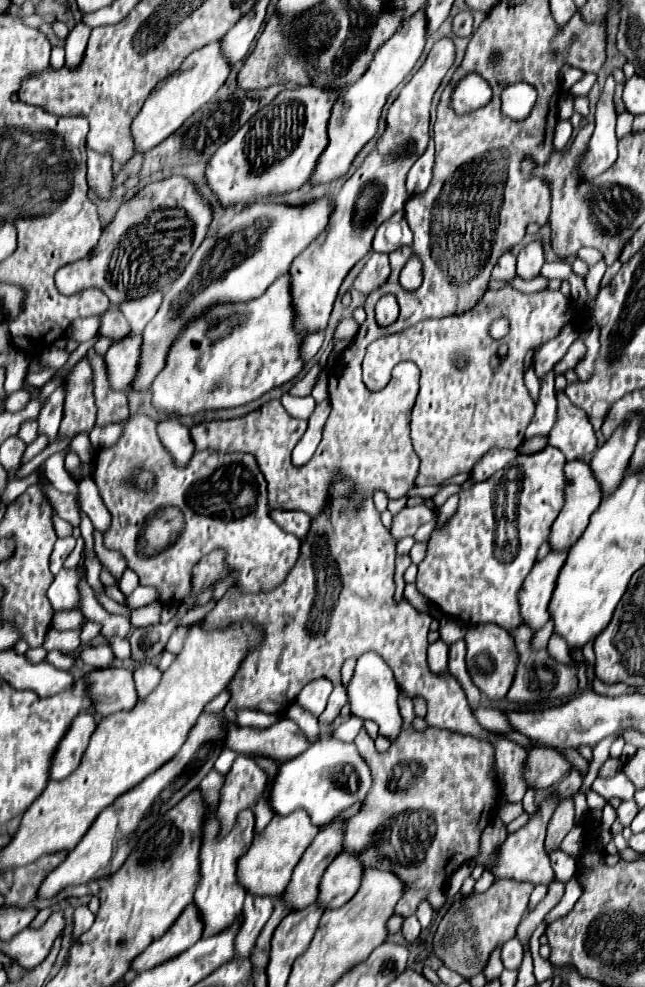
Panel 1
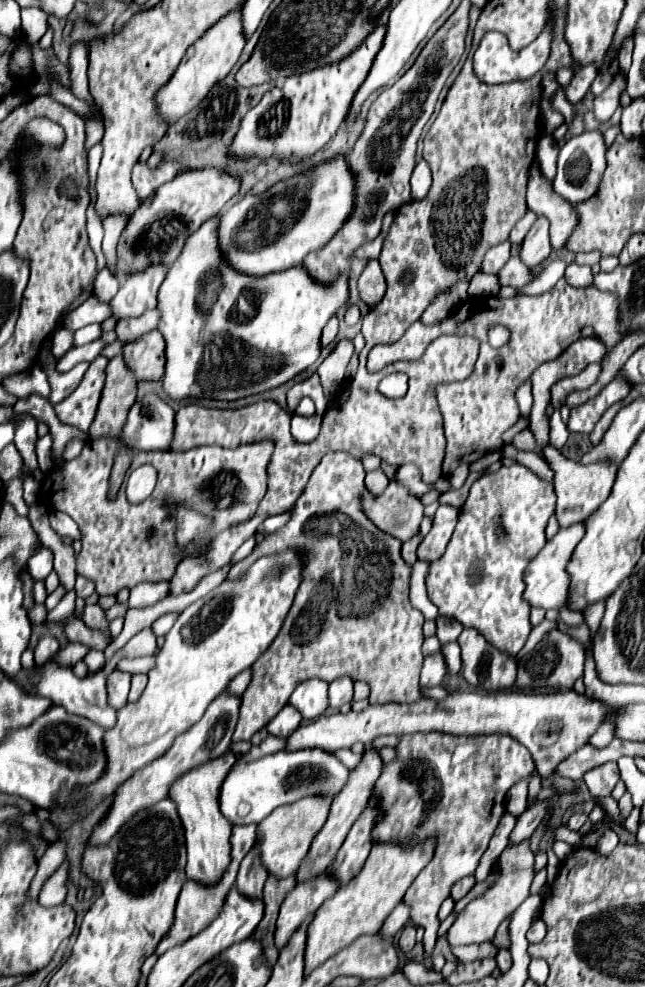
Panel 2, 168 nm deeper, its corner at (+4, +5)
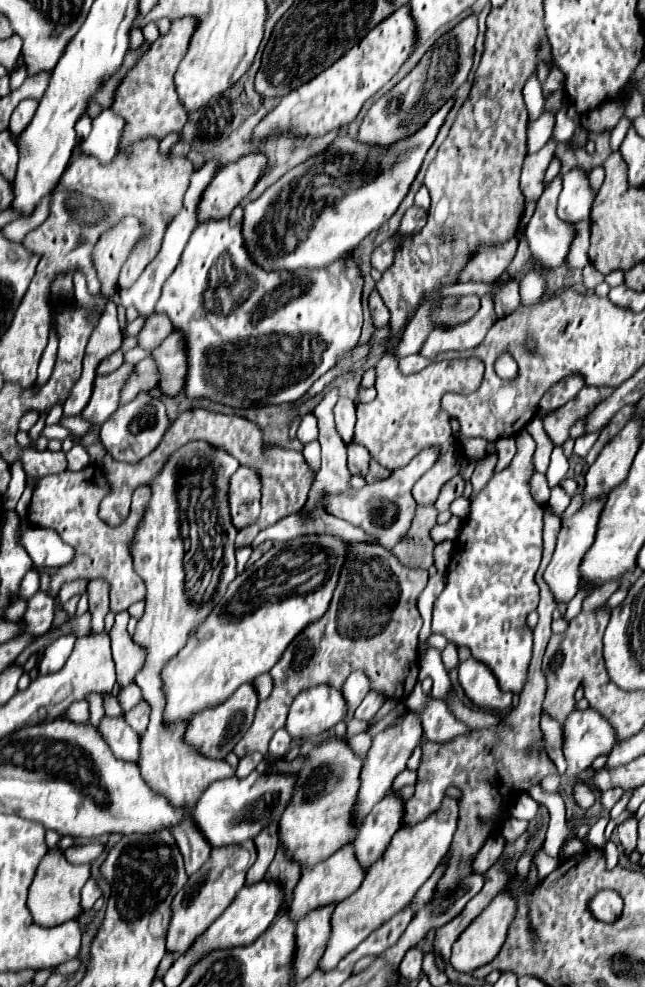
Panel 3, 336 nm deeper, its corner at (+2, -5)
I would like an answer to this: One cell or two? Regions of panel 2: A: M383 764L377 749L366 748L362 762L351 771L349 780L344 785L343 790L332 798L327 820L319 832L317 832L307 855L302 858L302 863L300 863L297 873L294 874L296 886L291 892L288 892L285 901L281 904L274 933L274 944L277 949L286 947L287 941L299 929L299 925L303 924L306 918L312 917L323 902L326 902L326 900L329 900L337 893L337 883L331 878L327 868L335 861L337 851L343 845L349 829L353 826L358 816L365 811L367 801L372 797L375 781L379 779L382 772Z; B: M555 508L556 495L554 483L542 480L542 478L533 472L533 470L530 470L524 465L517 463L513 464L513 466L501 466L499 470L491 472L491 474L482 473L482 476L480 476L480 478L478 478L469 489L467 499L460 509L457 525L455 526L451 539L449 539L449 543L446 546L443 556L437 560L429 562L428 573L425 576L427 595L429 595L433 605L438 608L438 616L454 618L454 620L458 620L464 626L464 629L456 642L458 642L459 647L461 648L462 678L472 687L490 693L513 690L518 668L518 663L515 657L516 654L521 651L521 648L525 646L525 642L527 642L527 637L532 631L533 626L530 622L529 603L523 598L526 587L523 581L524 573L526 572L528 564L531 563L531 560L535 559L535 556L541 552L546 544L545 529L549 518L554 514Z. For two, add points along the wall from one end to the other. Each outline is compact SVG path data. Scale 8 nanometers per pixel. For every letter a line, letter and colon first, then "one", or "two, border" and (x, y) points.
A: two, border (326, 872), (311, 879), (296, 884)
B: two, border (464, 627), (472, 626), (493, 646), (515, 656)

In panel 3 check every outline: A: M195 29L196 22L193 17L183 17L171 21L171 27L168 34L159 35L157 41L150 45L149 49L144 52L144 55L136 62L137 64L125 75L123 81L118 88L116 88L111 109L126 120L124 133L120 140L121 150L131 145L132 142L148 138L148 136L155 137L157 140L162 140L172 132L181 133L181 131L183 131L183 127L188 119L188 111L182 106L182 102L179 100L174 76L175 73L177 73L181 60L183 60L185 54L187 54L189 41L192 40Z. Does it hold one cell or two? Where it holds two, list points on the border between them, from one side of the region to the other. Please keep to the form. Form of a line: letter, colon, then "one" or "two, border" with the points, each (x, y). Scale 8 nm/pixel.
A: one

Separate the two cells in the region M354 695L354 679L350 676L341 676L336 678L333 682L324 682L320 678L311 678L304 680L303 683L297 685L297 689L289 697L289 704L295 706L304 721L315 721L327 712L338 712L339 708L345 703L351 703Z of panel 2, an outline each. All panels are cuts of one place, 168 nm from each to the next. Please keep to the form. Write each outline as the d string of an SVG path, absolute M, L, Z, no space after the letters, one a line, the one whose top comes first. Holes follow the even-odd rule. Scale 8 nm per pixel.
M341 676L328 683L329 712L338 712L345 703L351 703L354 695L354 679Z
M319 677L304 680L289 697L289 704L301 712L305 722L319 719L329 712L328 682Z

